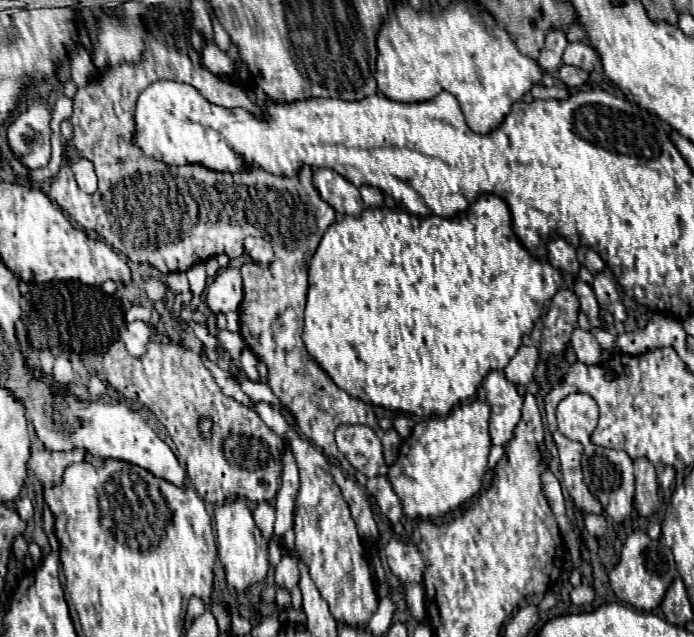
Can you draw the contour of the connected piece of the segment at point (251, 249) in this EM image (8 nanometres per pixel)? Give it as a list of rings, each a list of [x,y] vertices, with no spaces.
[[[250,236],[250,238],[246,238],[244,240],[244,248],[246,248],[246,252],[250,254],[250,258],[254,260],[254,262],[260,262],[260,264],[270,264],[272,260],[274,260],[274,250],[272,250],[272,246],[270,246],[270,242],[266,242],[264,238],[260,238],[260,236]]]

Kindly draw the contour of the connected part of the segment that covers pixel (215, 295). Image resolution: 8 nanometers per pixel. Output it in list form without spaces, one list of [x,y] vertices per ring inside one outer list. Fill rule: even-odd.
[[[224,268],[216,274],[216,280],[206,288],[206,302],[214,314],[226,314],[238,310],[242,302],[242,276],[238,268]]]

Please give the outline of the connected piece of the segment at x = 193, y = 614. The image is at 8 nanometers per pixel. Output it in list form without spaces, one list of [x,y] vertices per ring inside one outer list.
[[[190,598],[190,600],[188,600],[188,614],[186,614],[186,618],[188,618],[188,620],[194,620],[194,618],[202,616],[202,612],[206,612],[204,602],[202,602],[200,598]]]

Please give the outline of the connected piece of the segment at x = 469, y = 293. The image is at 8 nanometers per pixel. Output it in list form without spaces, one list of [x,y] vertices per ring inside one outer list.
[[[482,194],[466,212],[452,218],[442,216],[414,216],[402,208],[364,208],[358,218],[344,216],[336,221],[322,236],[320,246],[308,265],[309,288],[304,314],[304,344],[312,358],[330,374],[338,388],[346,394],[360,398],[368,404],[376,404],[388,410],[400,410],[414,416],[446,416],[452,406],[476,394],[478,386],[492,370],[504,370],[504,366],[514,358],[516,350],[522,346],[524,334],[530,334],[534,322],[542,316],[546,302],[562,286],[562,274],[550,262],[532,256],[524,244],[512,232],[512,216],[508,204],[492,194]]]

